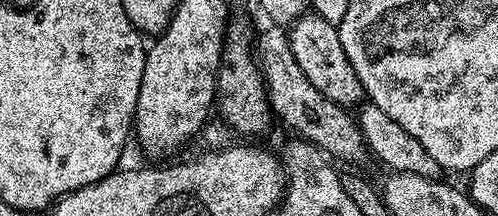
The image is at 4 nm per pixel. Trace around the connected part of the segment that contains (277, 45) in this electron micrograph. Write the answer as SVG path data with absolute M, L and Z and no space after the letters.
M265 25L265 28L259 31L255 39L255 58L265 82L270 110L276 118L278 115L293 133L307 143L314 143L334 160L361 163L367 159L365 138L357 128L356 118L346 108L323 97L323 93L319 93L319 89L315 89L311 81L307 81L303 69L299 69L299 64L295 61L295 53L291 53L289 33L284 26Z

